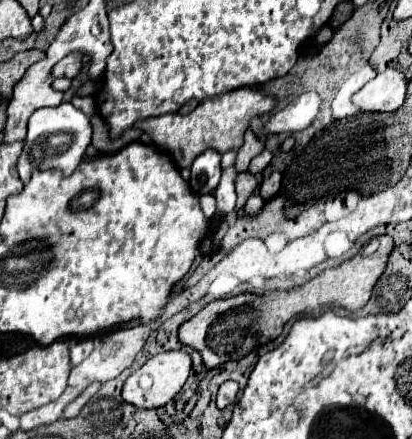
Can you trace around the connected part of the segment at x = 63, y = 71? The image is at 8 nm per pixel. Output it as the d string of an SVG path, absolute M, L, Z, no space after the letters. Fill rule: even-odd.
M70 53L68 57L64 57L60 63L56 63L56 67L52 69L54 77L76 77L82 69L82 53Z

